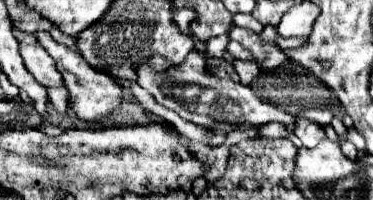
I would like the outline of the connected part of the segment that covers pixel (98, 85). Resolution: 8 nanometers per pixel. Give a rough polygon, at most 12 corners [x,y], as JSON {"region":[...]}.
{"region":[[34,33],[64,77],[80,119],[114,113],[122,89],[78,51]]}

